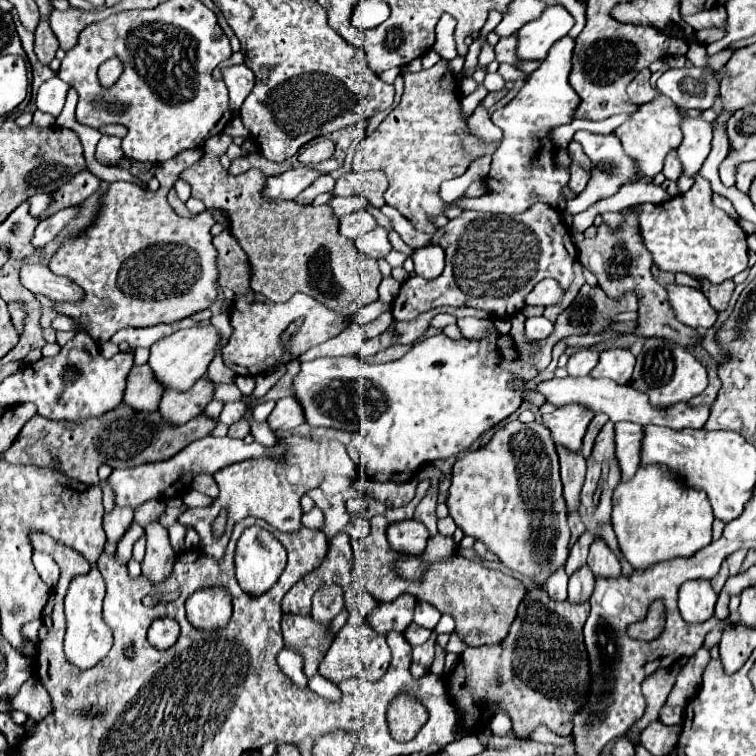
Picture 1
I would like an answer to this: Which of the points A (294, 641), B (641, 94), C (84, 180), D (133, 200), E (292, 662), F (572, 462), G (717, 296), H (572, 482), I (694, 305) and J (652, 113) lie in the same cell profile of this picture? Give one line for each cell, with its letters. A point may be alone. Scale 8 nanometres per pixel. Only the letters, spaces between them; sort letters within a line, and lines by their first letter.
A
B
C
D
E
F H
G
I
J

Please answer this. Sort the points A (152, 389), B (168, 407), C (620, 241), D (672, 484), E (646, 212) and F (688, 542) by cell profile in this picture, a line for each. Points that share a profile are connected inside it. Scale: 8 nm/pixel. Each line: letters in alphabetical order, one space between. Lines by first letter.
A
B
C
D F
E

